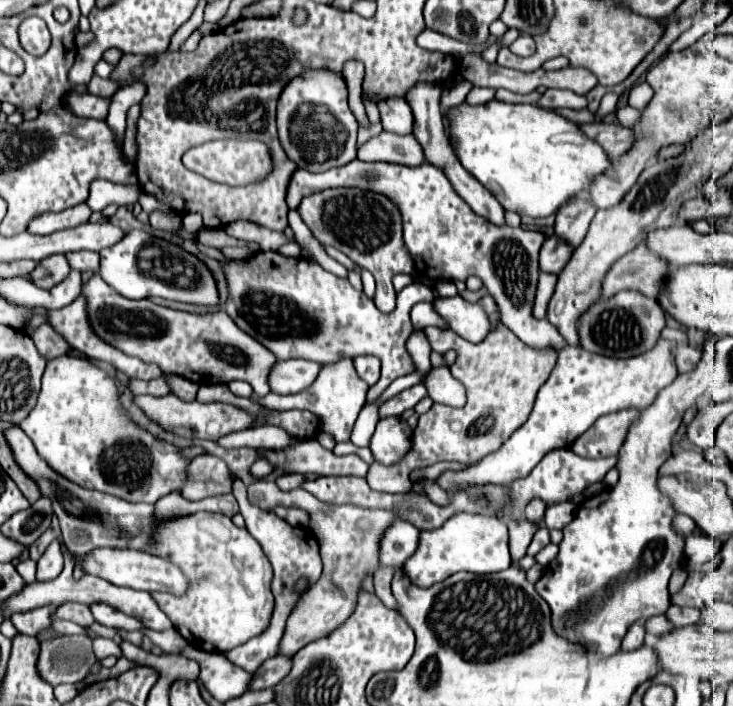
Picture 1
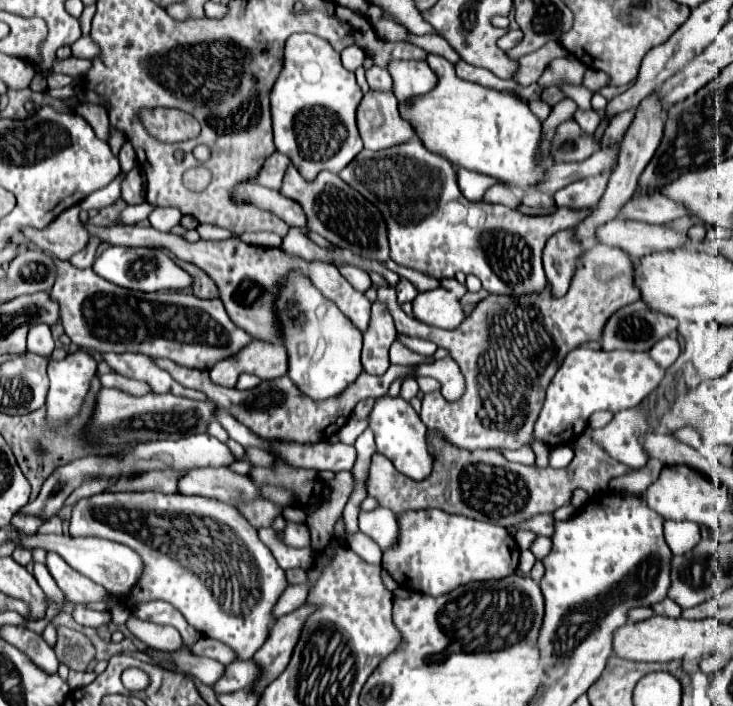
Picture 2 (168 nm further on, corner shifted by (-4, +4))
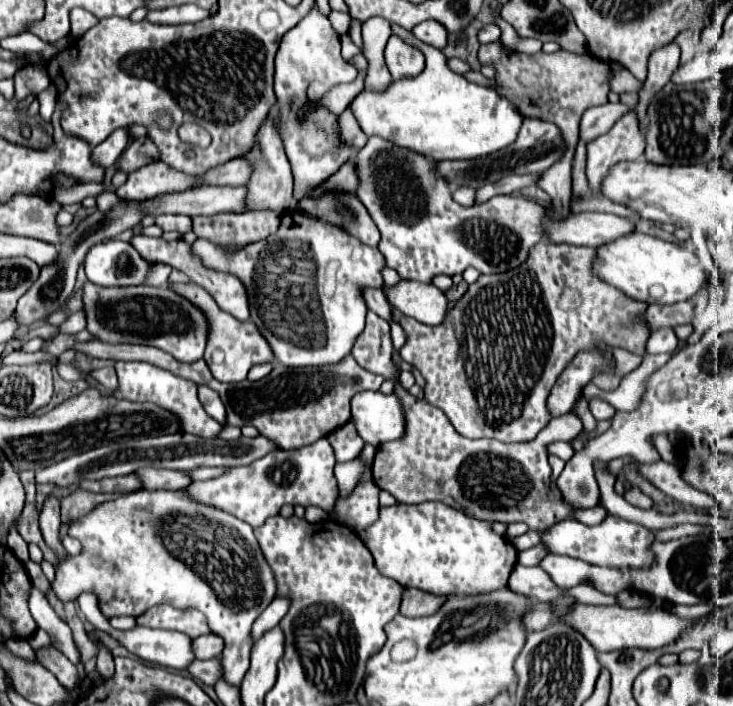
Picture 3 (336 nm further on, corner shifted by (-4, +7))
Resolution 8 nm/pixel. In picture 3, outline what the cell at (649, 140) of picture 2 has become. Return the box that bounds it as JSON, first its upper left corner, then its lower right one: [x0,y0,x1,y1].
[635,44,679,136]

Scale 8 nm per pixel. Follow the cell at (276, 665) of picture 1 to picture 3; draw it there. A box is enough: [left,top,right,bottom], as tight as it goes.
[187,658,223,686]

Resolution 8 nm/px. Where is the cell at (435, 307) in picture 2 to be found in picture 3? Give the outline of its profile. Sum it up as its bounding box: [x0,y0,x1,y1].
[385,280,447,326]

